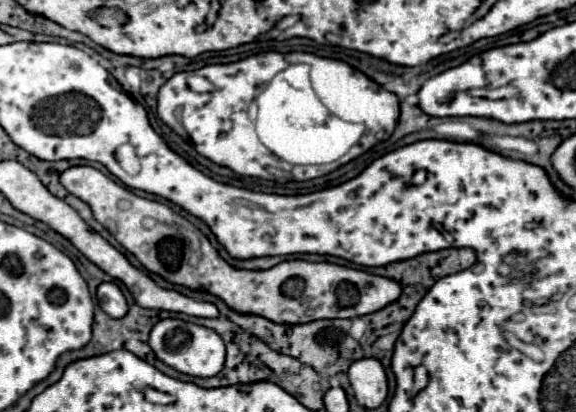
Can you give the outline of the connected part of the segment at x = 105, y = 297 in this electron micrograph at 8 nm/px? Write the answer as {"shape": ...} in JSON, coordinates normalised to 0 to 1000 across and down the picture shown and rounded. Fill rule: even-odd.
{"shape":[[[175,687],[168,697],[168,731],[189,769],[207,774],[220,760],[220,731],[200,687]]]}

